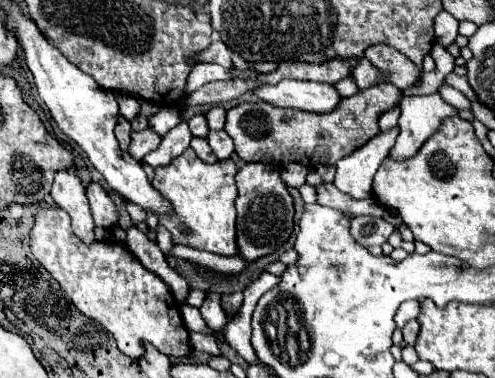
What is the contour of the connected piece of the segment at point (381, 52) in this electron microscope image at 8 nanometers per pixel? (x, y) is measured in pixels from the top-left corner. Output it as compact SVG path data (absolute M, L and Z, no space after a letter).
M378 44L378 46L366 48L364 56L366 56L376 68L388 72L386 82L392 82L394 86L398 86L398 88L402 88L402 90L404 90L404 88L410 88L410 86L418 80L418 76L420 76L418 68L416 68L404 54L400 54L398 50L390 48L390 46L386 46L386 44Z

